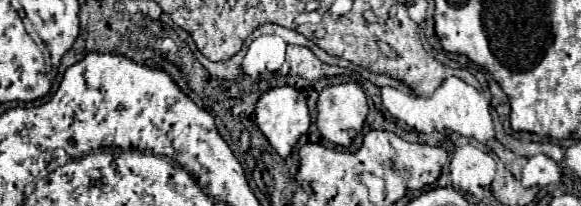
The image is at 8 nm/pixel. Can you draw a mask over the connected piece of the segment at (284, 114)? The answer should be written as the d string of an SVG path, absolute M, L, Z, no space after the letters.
M277 86L267 90L265 94L261 94L261 98L255 104L255 116L257 116L257 124L261 128L261 132L265 134L265 138L269 140L269 144L283 156L287 158L291 154L291 148L297 144L297 140L307 132L309 128L309 108L305 102L305 96L291 88L291 86Z

